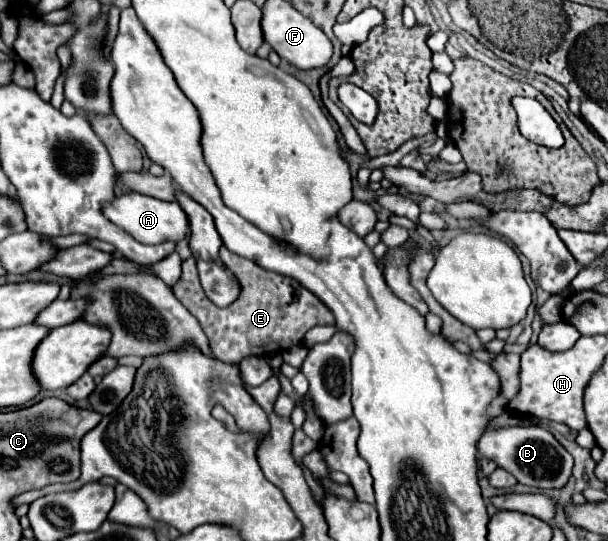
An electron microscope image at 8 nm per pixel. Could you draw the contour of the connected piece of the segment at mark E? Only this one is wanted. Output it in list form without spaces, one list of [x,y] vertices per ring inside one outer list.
[[[226,246],[220,248],[220,258],[236,274],[242,286],[240,298],[230,306],[218,308],[206,298],[198,280],[196,260],[192,256],[182,262],[182,276],[178,284],[172,286],[172,292],[178,296],[178,300],[200,322],[204,334],[210,340],[212,354],[218,360],[238,366],[240,360],[246,356],[268,356],[270,352],[282,352],[302,344],[304,334],[314,326],[334,326],[332,312],[296,280],[276,272],[268,272],[252,260],[232,254]]]

